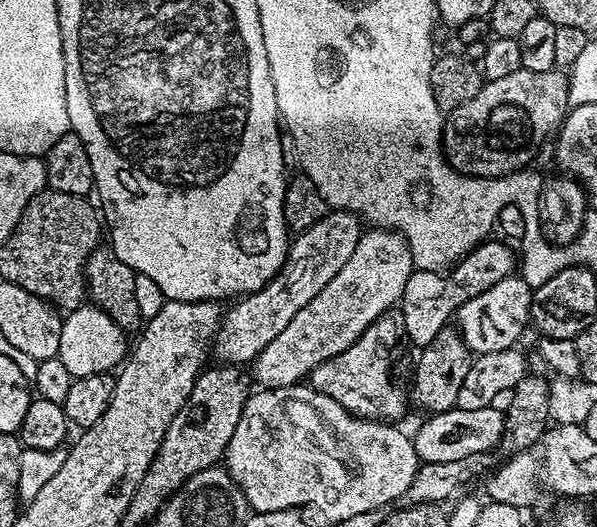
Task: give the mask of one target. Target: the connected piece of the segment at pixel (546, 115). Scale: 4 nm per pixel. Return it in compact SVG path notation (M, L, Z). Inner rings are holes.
M523 67L512 75L504 76L502 80L484 81L483 86L461 108L457 116L450 119L449 126L459 130L463 138L448 137L445 142L447 162L461 174L468 174L471 178L503 178L514 175L516 171L524 169L535 150L535 144L543 141L547 135L551 135L562 125L566 117L566 108L569 101L569 79L568 75L557 68L550 70L532 70ZM552 102L557 102L561 108L549 108Z

